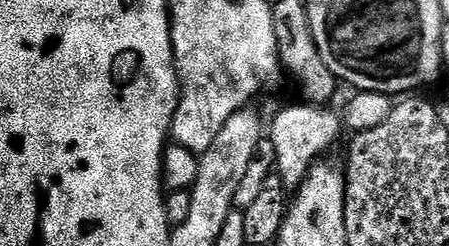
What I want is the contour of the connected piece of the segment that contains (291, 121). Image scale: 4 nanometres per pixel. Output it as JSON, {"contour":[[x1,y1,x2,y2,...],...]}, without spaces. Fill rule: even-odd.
{"contour":[[298,104,299,106,287,106,272,122,269,122,269,137,273,148,277,148,277,160,275,161,275,173,281,176,281,180,288,188,298,188,307,179,307,174,312,166,320,161,322,154,327,154,335,146,335,141,345,134,343,119,323,104]]}

